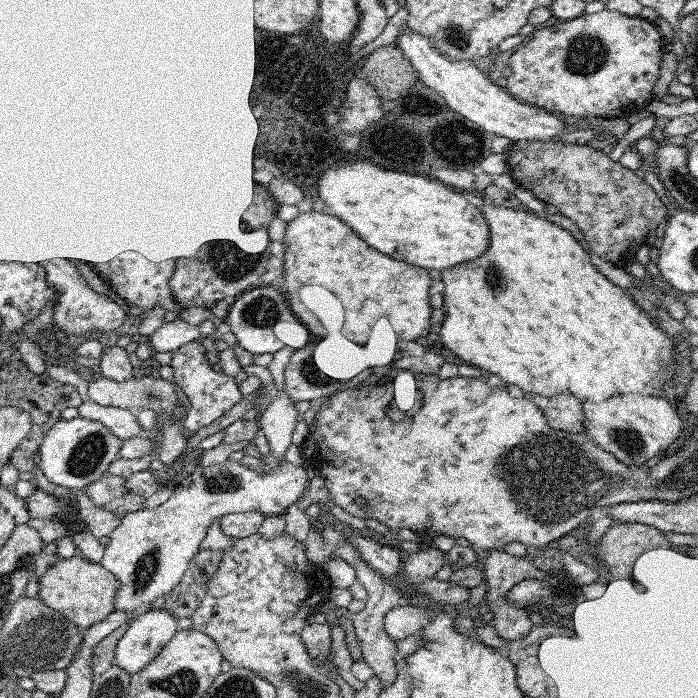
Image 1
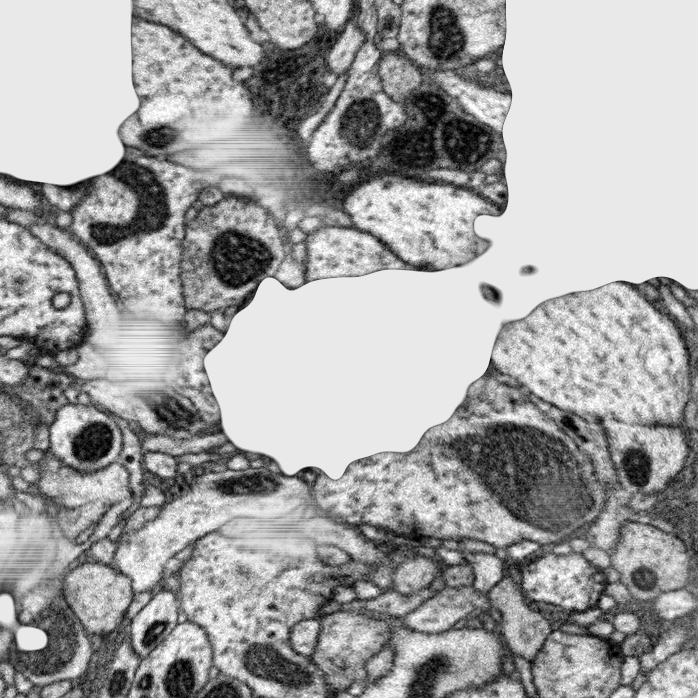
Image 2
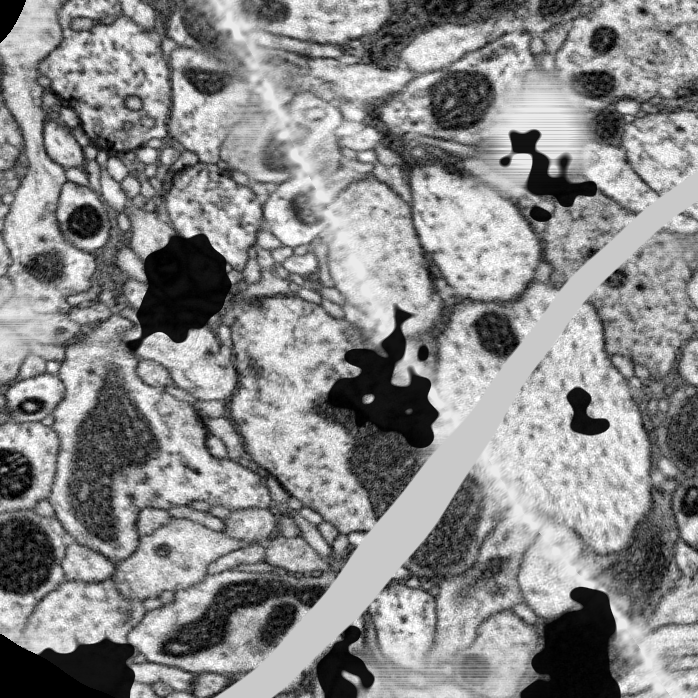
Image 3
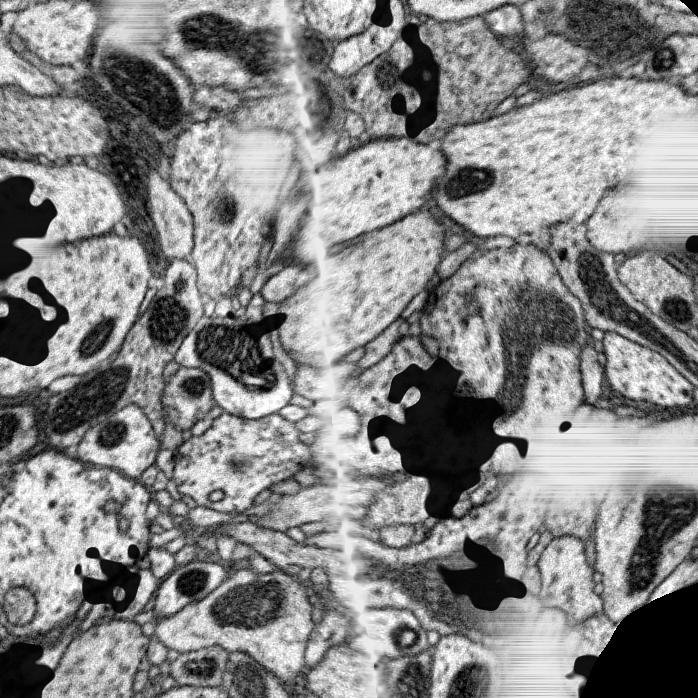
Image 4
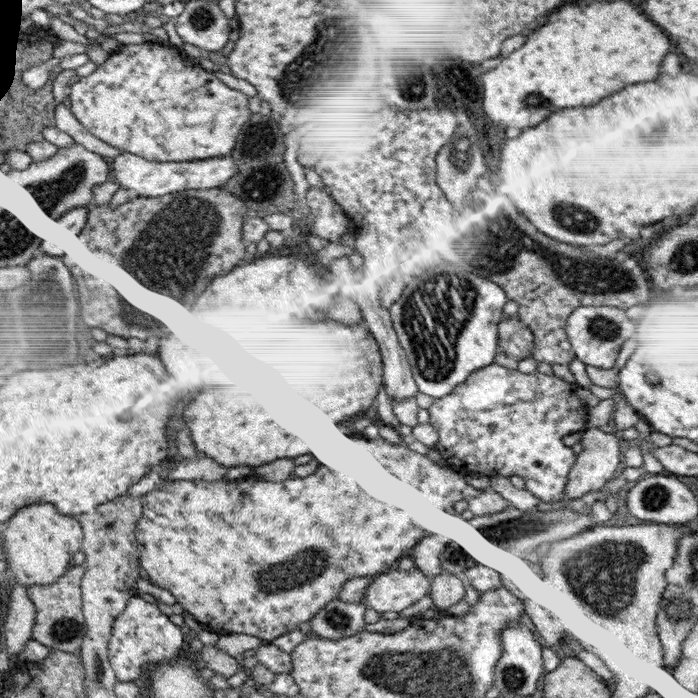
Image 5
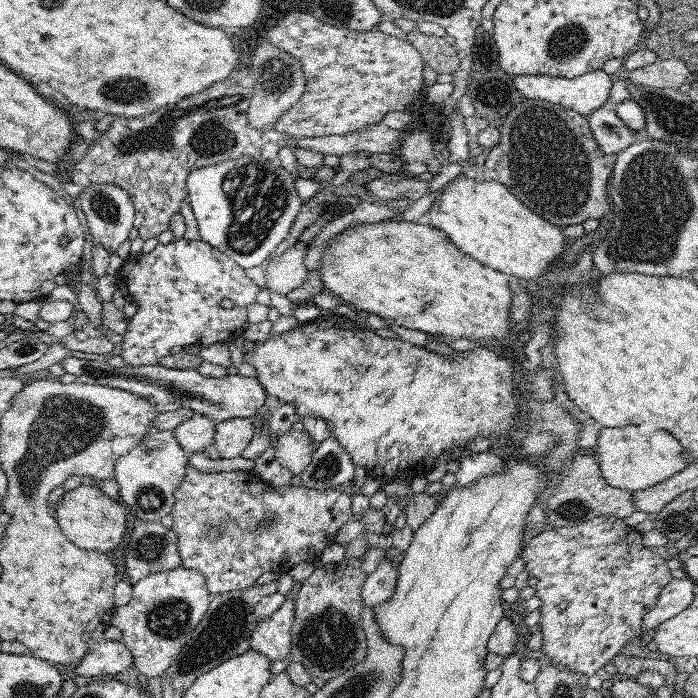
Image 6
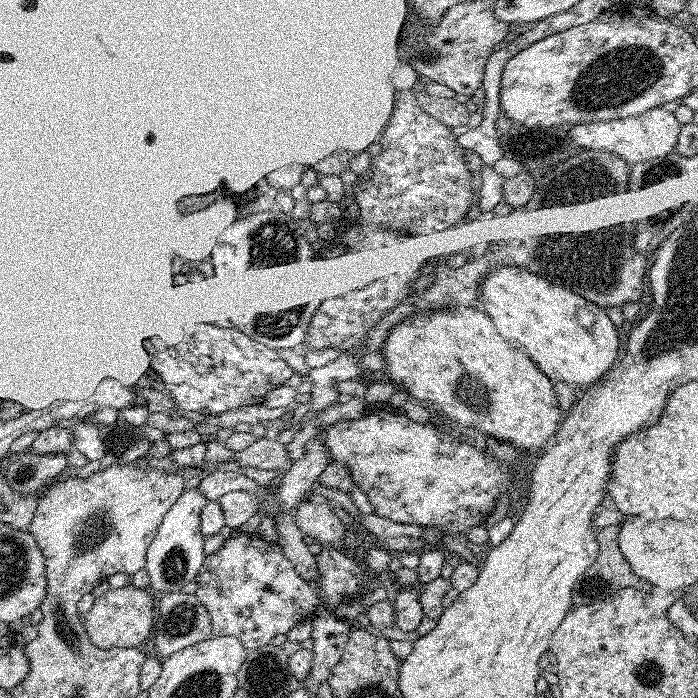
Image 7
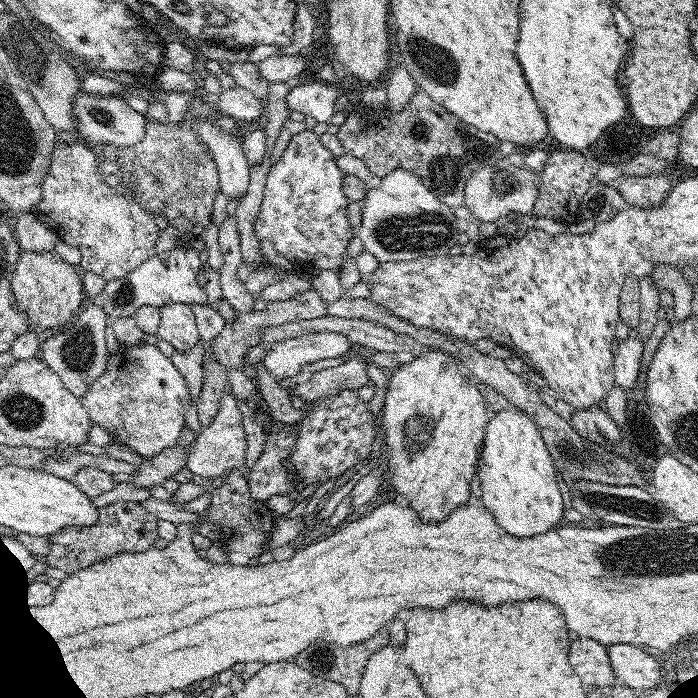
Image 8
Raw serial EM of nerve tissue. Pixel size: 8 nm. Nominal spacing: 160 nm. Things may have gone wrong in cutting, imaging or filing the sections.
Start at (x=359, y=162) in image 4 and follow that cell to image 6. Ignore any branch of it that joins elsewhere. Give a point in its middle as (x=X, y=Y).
(x=484, y=219)

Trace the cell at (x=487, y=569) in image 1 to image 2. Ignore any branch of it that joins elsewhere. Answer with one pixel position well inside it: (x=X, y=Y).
(x=524, y=630)

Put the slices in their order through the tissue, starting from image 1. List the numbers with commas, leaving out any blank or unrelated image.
1, 2, 3, 4, 5, 6, 7, 8

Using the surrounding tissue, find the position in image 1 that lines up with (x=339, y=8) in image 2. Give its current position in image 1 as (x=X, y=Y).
(x=341, y=2)

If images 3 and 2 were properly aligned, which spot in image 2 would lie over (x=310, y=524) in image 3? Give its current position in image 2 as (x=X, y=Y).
(x=456, y=561)

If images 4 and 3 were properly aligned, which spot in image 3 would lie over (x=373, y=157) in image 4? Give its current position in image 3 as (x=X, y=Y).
(x=515, y=247)

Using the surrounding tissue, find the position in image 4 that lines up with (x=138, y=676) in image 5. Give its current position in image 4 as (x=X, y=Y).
(x=671, y=394)

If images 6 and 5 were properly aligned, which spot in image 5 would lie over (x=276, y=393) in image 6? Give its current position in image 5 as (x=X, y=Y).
(x=401, y=541)

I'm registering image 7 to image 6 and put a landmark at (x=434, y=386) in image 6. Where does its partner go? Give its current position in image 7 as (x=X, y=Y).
(x=473, y=471)

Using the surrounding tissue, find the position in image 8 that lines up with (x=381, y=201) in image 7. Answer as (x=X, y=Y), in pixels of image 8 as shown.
(x=527, y=281)

